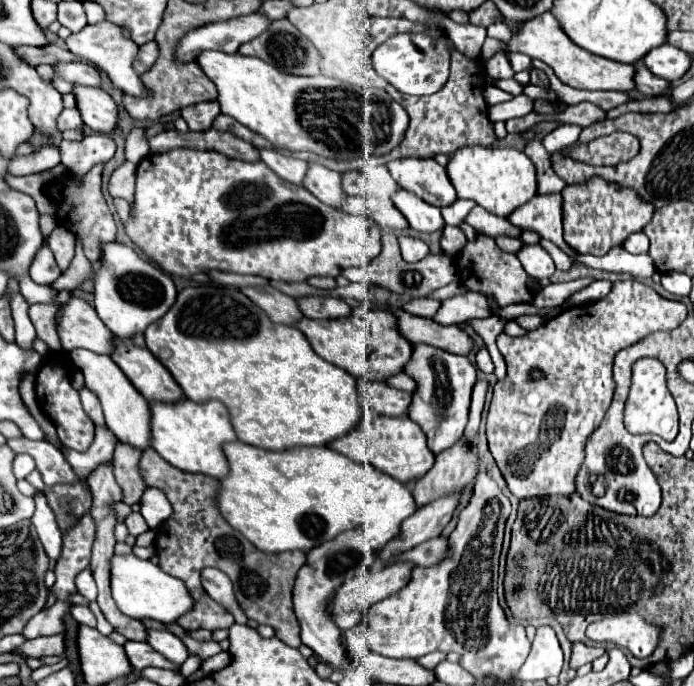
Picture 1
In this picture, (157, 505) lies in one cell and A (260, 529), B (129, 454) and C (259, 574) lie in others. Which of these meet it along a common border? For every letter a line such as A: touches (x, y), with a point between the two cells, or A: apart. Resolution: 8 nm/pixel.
A: apart
B: touches (142, 494)
C: touches (166, 499)

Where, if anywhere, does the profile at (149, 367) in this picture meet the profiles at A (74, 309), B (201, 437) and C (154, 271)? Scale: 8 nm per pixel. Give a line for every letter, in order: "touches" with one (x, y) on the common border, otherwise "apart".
A: touches (113, 345)
B: touches (166, 401)
C: touches (122, 337)

